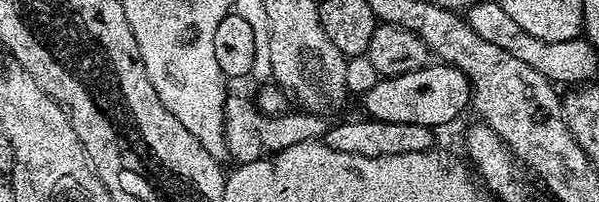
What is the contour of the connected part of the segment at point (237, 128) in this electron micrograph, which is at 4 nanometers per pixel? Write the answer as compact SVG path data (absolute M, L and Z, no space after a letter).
M227 96L226 99L226 151L231 158L235 157L235 162L245 163L248 161L258 161L261 157L271 157L273 153L284 151L288 147L296 147L296 143L305 141L316 141L325 135L328 122L325 116L317 113L305 111L286 111L279 116L270 116L260 110L253 100L246 97Z

